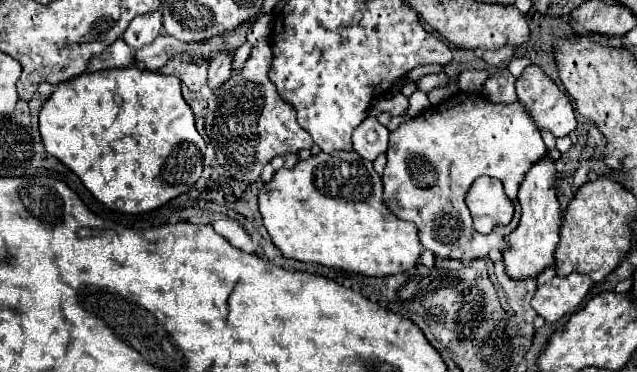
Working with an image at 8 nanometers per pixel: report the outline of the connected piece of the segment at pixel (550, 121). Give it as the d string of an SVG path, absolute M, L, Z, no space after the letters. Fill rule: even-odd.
M524 68L516 80L518 100L530 108L538 128L548 128L554 136L568 136L576 128L576 114L570 98L538 68Z

